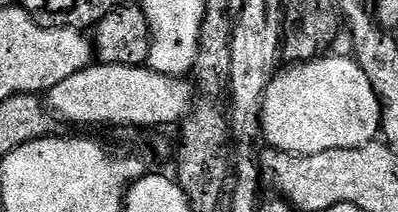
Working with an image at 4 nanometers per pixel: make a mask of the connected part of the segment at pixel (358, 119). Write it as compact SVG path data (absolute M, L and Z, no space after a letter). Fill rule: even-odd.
M342 55L322 58L291 62L267 84L262 97L260 135L273 150L311 155L328 153L328 149L356 149L379 138L382 105L358 60Z

